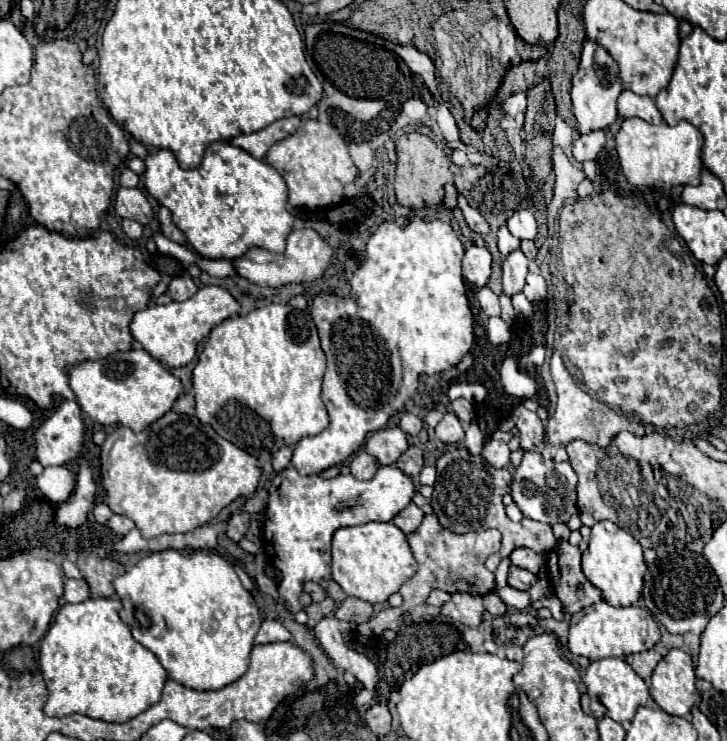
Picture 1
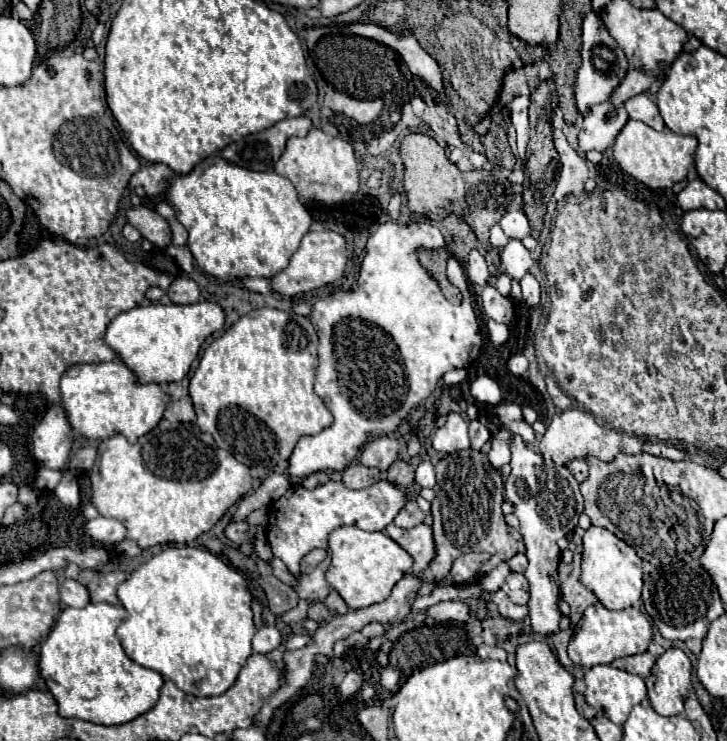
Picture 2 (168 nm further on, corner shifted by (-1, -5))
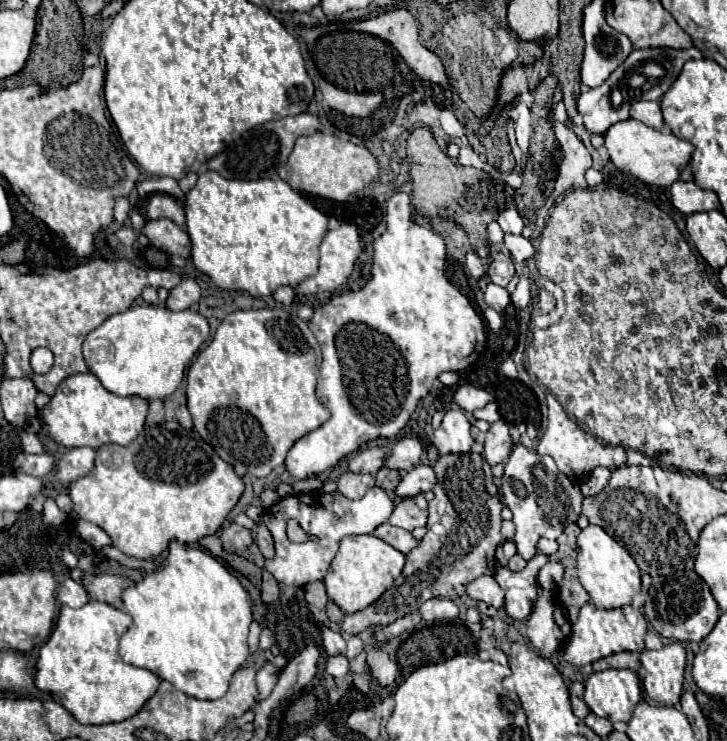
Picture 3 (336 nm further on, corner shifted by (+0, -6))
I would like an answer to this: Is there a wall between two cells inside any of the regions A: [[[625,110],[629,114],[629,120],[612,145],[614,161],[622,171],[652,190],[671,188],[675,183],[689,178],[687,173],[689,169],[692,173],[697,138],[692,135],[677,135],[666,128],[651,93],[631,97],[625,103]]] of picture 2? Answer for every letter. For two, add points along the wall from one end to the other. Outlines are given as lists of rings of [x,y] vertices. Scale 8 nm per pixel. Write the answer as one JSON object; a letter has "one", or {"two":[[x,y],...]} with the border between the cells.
{"A":{"two":[[629,119],[642,120],[656,130],[666,128]]}}

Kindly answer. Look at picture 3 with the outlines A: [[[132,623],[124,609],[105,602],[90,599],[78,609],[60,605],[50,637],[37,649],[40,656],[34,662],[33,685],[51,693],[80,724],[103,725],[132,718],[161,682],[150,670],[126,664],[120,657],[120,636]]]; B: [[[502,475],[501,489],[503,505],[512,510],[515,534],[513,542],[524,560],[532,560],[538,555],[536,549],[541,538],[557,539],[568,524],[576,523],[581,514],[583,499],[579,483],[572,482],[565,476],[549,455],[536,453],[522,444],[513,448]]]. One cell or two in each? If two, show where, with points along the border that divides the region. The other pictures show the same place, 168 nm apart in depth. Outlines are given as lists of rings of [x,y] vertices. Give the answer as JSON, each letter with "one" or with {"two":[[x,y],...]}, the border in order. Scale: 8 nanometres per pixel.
{"A":"one","B":"one"}

